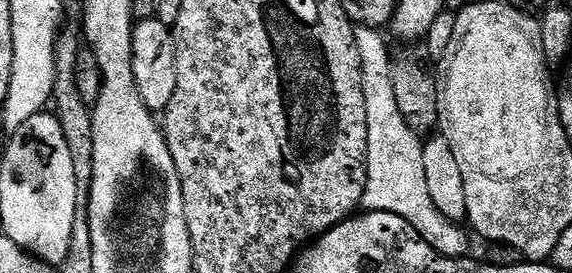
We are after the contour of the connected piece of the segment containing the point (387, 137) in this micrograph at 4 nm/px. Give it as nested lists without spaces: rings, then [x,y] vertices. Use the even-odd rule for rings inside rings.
[[[370,27],[355,30],[367,116],[367,182],[362,208],[373,213],[392,213],[405,219],[423,236],[425,243],[429,243],[429,247],[436,249],[443,257],[468,256],[468,230],[446,218],[429,197],[422,162],[424,144],[420,134],[414,133],[401,115],[401,107],[397,107],[391,78],[392,58],[389,53],[387,55],[387,41],[382,35],[380,30]]]

